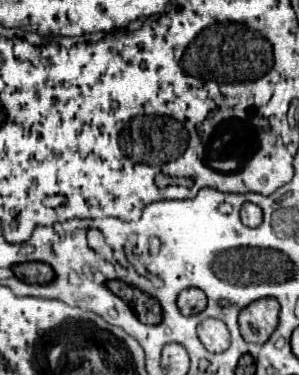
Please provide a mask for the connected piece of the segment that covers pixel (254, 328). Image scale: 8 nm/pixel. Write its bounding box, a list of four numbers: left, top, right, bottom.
[238,298,280,344]

